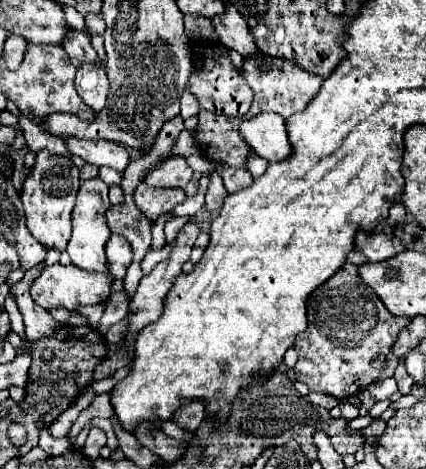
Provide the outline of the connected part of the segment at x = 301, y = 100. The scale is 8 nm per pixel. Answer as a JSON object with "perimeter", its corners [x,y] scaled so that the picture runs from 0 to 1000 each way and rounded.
{"perimeter":[[[615,115],[615,128],[573,128],[568,145],[573,145],[568,162],[582,175],[582,183],[606,188],[606,196],[596,196],[592,230],[573,252],[592,252],[596,243],[629,235],[629,239],[653,239],[671,256],[690,239],[709,239],[718,230],[732,205],[746,200],[746,188],[756,183],[756,171],[761,171],[746,162],[728,162],[723,154],[709,154],[709,145],[695,145],[685,128],[634,124],[624,115]]]}

